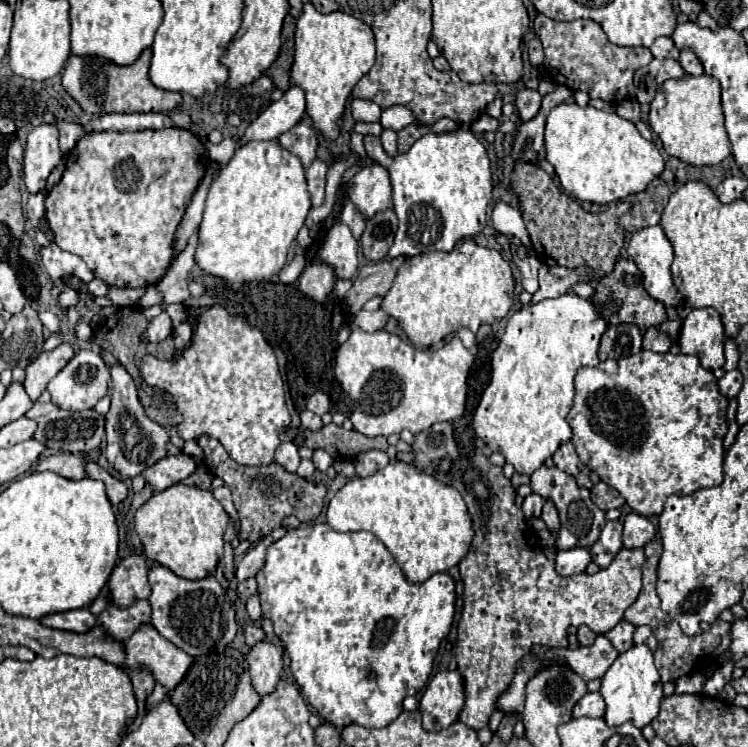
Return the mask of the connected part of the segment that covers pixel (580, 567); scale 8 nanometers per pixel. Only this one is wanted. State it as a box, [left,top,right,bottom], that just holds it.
[556,548,592,576]

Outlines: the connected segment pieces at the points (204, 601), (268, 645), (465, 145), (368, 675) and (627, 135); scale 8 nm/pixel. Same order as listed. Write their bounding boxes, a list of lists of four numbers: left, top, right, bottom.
[[148,566,236,658],[246,640,284,696],[364,128,492,258],[256,524,456,728],[546,104,664,204]]

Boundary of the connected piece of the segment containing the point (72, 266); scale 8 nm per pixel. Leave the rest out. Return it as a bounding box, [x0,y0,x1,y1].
[40,244,94,284]

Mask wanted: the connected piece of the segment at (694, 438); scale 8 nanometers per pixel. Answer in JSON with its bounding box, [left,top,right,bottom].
[566,350,728,516]

